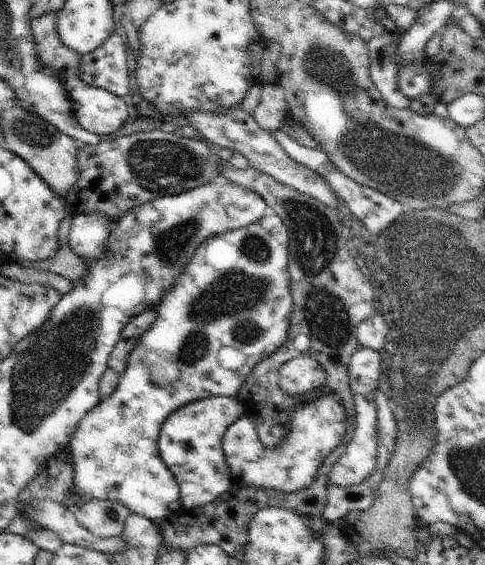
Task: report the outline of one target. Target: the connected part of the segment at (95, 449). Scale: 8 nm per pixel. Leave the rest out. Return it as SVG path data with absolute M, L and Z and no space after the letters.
M268 212L261 217L257 222L251 223L248 227L229 231L220 235L209 237L204 243L199 245L195 251L193 258L186 266L184 273L178 278L178 282L172 288L171 292L163 297L163 300L152 307L158 312L158 318L152 323L151 328L143 335L143 338L136 344L132 354L128 358L128 367L120 377L116 391L109 395L95 407L90 410L81 419L77 432L71 437L67 448L70 449L70 454L73 459L72 469L73 475L73 492L75 506L65 506L69 510L75 510L82 504L92 500L114 500L119 501L128 506L133 513L145 516L152 521L165 521L173 513L179 511L180 508L180 490L175 476L166 467L163 459L160 457L158 449L158 436L162 424L167 420L167 417L184 407L186 404L191 404L195 401L209 398L210 396L226 396L236 397L241 386L244 385L245 379L252 373L252 370L263 360L279 351L283 344L287 342L292 327L292 310L294 298L291 292L292 280L288 271L289 258L289 229L285 226L280 216L273 212Z

